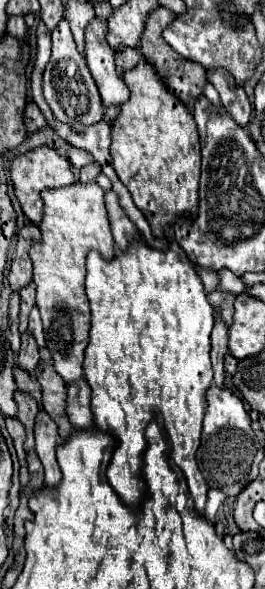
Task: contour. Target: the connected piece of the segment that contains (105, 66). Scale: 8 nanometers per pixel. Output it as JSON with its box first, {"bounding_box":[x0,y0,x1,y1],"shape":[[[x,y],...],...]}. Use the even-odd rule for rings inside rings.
{"bounding_box":[86,18,130,106],"shape":[[[94,18],[92,26],[86,30],[86,62],[100,90],[104,106],[124,104],[130,96],[130,90],[116,72],[116,50],[106,42],[106,22],[100,18]]]}

